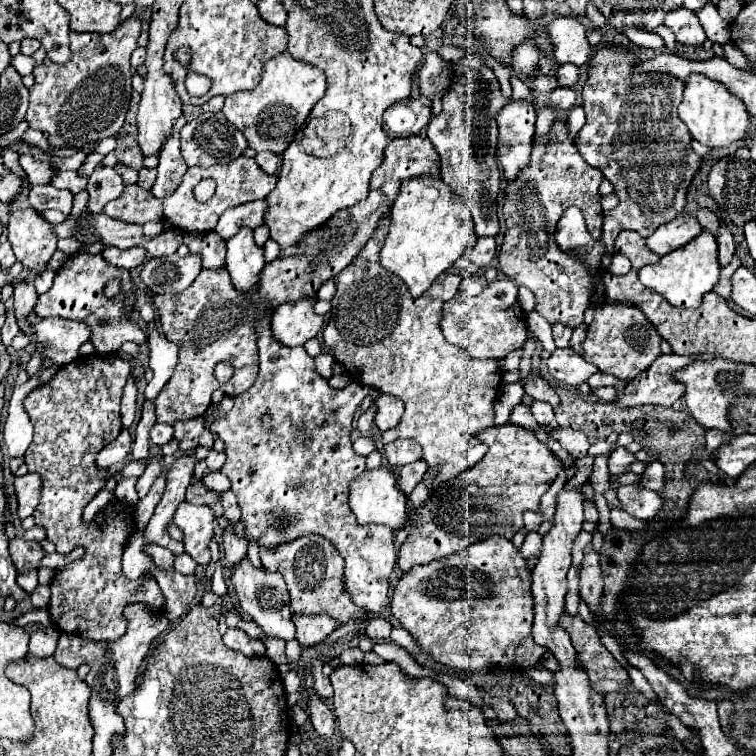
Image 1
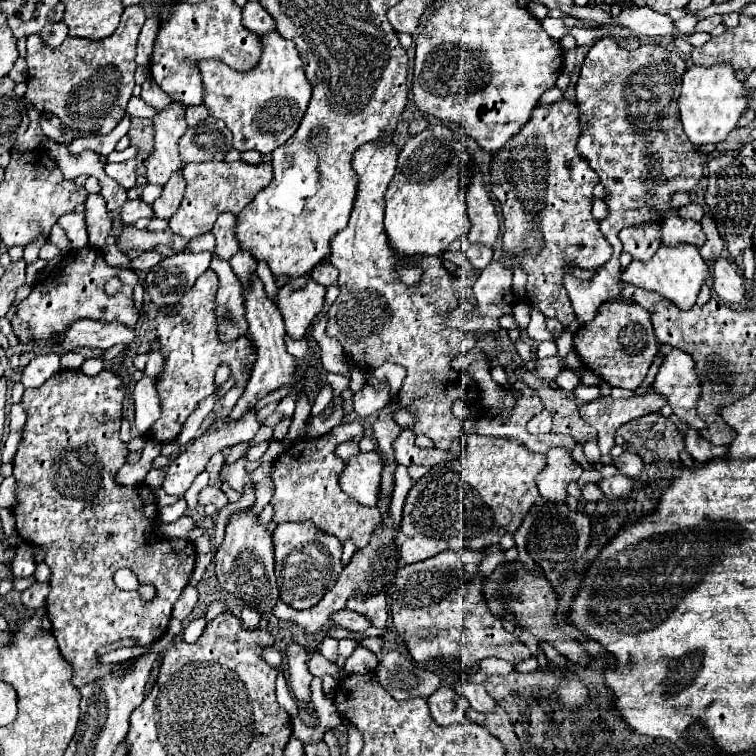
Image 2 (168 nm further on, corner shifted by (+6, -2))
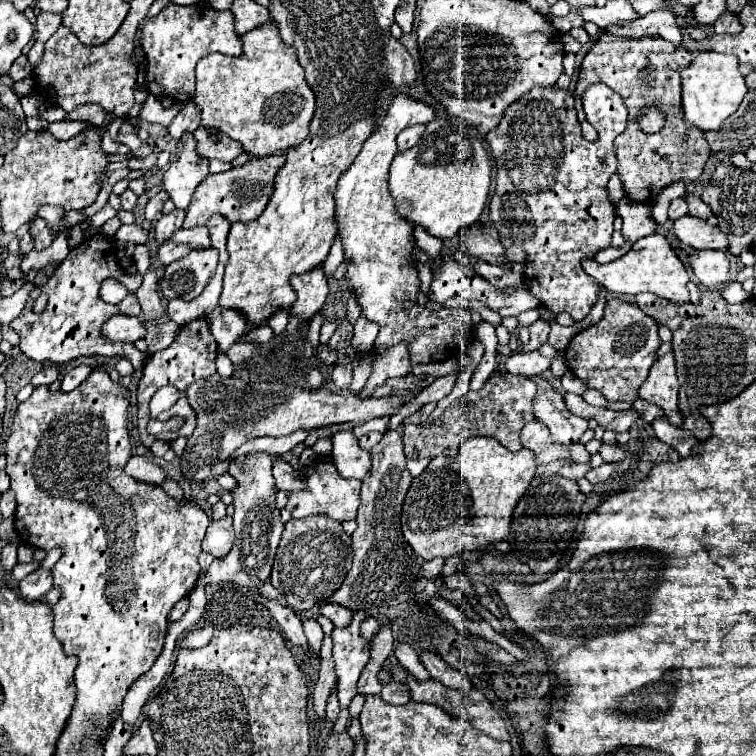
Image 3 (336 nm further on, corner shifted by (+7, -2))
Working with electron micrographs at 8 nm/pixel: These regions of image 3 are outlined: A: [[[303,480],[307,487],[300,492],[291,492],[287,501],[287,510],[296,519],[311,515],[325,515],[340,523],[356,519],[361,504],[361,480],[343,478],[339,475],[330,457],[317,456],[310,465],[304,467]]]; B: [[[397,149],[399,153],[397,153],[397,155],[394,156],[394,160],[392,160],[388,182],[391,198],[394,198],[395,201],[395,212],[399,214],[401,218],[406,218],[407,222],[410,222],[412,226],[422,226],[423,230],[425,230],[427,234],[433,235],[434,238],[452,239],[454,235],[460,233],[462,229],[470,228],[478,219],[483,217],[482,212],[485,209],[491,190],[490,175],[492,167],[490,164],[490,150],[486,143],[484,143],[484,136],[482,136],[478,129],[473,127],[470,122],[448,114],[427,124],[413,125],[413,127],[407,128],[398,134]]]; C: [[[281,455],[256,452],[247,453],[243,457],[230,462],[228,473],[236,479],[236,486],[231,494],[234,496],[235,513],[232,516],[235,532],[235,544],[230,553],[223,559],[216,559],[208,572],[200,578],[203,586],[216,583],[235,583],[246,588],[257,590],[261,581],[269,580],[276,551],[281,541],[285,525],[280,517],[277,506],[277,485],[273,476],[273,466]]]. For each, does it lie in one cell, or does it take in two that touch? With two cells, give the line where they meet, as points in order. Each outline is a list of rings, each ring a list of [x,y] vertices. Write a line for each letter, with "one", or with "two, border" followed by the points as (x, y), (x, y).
A: one
B: two, border (425, 124), (423, 133), (418, 141), (413, 146), (399, 152)
C: one

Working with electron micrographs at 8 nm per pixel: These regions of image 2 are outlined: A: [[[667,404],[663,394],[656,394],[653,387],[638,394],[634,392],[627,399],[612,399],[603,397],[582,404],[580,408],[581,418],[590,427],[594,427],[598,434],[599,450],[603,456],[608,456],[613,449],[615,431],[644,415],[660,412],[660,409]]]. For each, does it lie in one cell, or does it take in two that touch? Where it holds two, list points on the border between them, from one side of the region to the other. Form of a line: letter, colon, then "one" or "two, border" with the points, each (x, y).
A: one

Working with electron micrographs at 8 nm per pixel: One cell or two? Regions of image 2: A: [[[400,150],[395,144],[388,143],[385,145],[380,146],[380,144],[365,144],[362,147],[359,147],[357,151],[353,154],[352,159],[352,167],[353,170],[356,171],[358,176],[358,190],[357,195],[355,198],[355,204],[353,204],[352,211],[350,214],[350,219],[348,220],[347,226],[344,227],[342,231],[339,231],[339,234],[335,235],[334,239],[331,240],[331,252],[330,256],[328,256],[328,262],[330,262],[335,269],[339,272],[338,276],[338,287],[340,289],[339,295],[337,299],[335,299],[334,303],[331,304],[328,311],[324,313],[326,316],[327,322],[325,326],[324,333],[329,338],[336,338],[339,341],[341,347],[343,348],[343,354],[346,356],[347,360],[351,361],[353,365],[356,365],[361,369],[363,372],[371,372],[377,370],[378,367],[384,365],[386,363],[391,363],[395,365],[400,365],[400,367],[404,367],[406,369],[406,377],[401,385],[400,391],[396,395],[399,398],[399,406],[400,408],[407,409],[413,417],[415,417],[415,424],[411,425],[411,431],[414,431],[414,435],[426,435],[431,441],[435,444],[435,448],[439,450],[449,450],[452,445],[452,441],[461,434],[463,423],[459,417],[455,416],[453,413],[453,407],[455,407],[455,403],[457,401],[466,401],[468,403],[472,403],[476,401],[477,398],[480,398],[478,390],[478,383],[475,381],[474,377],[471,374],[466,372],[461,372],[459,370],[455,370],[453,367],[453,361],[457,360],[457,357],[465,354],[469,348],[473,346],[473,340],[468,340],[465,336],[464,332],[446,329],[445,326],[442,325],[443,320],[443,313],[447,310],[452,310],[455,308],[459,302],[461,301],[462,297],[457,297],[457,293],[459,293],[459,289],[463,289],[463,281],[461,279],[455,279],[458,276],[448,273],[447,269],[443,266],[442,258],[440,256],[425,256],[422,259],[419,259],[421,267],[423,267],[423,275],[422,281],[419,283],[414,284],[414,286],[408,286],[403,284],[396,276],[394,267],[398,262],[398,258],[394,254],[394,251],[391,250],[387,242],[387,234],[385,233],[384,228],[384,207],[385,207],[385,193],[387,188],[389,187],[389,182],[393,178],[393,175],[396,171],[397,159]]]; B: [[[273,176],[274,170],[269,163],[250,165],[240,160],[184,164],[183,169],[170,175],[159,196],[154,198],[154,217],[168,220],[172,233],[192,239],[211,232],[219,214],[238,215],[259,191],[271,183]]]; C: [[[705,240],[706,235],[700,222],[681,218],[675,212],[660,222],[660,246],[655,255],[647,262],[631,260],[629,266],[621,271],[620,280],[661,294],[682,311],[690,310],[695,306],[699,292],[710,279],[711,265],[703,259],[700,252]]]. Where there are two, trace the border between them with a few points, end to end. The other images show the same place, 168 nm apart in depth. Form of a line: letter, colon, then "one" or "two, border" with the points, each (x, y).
A: one
B: two, border (183, 169), (183, 181), (185, 183), (183, 196), (177, 209), (167, 219)
C: two, border (660, 246), (691, 244), (699, 248)

